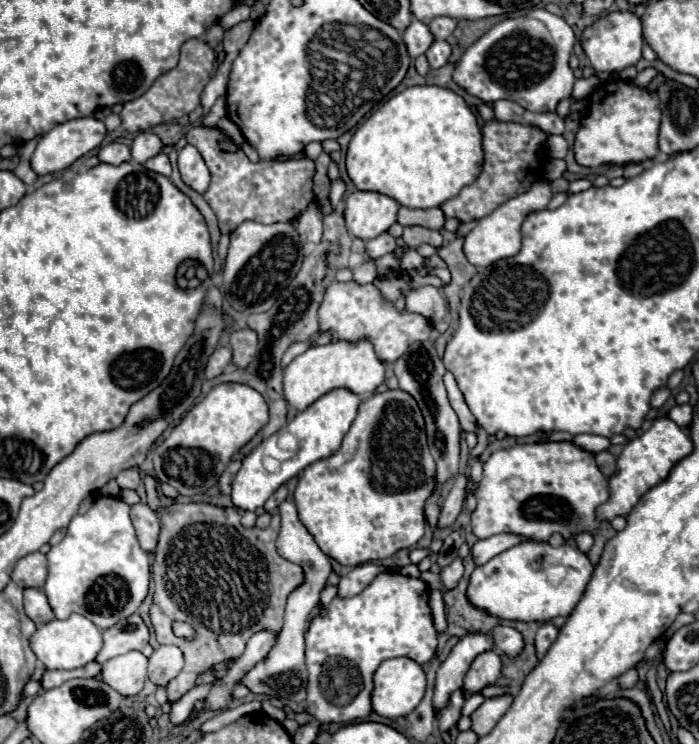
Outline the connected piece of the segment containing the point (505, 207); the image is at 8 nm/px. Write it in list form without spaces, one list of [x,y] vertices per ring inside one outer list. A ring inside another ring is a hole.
[[[544,180],[544,182],[534,184],[526,194],[520,194],[520,196],[500,204],[492,214],[484,216],[464,238],[464,254],[466,254],[468,262],[474,266],[488,266],[500,258],[516,256],[516,252],[520,250],[520,238],[522,238],[520,226],[522,226],[524,218],[532,210],[544,210],[550,200],[552,200],[552,190],[550,190],[550,184]]]

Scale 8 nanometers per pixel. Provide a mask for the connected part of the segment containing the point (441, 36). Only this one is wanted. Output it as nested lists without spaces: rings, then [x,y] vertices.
[[[434,18],[430,24],[428,24],[428,28],[430,28],[430,32],[432,32],[432,36],[436,38],[436,40],[446,40],[450,34],[452,34],[452,30],[456,28],[456,20],[452,20],[452,18]]]

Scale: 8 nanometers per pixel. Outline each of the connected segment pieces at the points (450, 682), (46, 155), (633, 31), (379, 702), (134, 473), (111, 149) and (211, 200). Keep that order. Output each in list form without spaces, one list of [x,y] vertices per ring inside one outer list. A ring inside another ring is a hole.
[[[468,632],[458,640],[458,644],[452,648],[448,658],[442,662],[438,674],[436,674],[436,688],[434,688],[434,708],[440,710],[446,702],[448,696],[462,688],[464,674],[470,668],[472,660],[486,652],[486,650],[496,650],[494,638],[484,632]]]
[[[88,116],[88,118],[78,118],[78,120],[70,120],[64,124],[58,124],[56,128],[52,128],[48,134],[44,134],[30,158],[30,164],[34,168],[34,172],[38,176],[42,174],[52,174],[58,170],[64,170],[68,166],[72,166],[80,156],[88,154],[90,150],[98,148],[102,144],[102,138],[106,136],[106,128],[100,120]]]
[[[608,12],[602,20],[594,22],[582,32],[580,38],[582,50],[588,56],[590,64],[598,72],[618,72],[628,68],[640,60],[640,52],[644,46],[642,38],[642,22],[634,12]]]
[[[408,658],[384,660],[374,672],[374,690],[372,690],[372,710],[384,718],[400,718],[410,714],[422,700],[426,690],[426,676],[422,668]]]
[[[128,468],[116,476],[116,482],[120,488],[134,488],[136,490],[142,484],[142,478],[136,468]]]
[[[112,142],[112,144],[106,144],[106,146],[100,148],[98,158],[100,158],[100,162],[112,164],[112,166],[120,166],[120,164],[132,160],[132,154],[130,154],[128,146],[124,146],[120,142]]]
[[[196,126],[186,134],[186,140],[188,144],[198,148],[212,174],[204,198],[210,204],[210,208],[216,212],[222,234],[230,234],[246,220],[254,220],[262,224],[274,224],[284,220],[292,222],[314,200],[312,194],[314,162],[308,158],[266,160],[254,164],[218,128]]]

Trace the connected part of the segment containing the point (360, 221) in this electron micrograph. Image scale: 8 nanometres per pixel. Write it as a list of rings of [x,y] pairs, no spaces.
[[[354,190],[346,198],[344,220],[346,228],[352,236],[370,240],[388,232],[388,228],[396,222],[400,204],[384,194],[378,192],[362,192]]]

